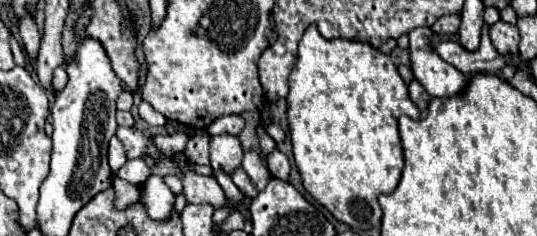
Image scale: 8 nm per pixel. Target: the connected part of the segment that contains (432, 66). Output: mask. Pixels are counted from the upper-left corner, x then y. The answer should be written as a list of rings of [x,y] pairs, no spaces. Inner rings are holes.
[[[416,28],[408,36],[410,36],[410,68],[414,72],[414,78],[426,88],[426,92],[438,98],[456,96],[458,92],[462,92],[464,84],[468,82],[468,76],[452,68],[452,64],[444,62],[436,54],[430,42],[434,32],[430,28]]]

